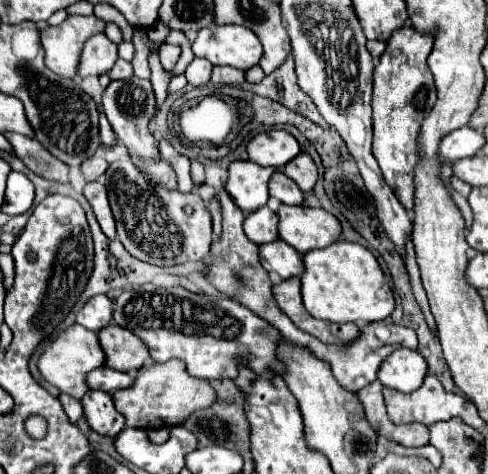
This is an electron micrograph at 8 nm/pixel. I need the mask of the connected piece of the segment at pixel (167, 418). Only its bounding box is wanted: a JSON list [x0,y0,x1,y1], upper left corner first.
[114,360,216,428]

